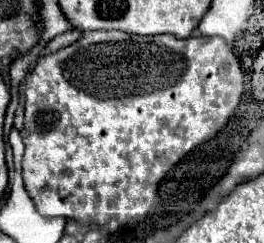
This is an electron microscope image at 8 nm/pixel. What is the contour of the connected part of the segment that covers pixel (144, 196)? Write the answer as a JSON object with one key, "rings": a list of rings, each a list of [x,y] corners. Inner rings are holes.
{"rings":[[[122,31],[82,33],[82,37],[78,41],[74,41],[72,45],[68,45],[56,53],[40,57],[36,67],[26,75],[26,89],[24,89],[26,117],[24,117],[24,133],[22,133],[22,139],[26,145],[24,161],[22,161],[24,185],[26,185],[32,201],[36,203],[38,211],[48,217],[62,215],[68,219],[76,219],[78,223],[96,223],[96,225],[104,225],[116,217],[122,223],[122,227],[137,220],[143,221],[145,218],[151,218],[156,211],[156,207],[152,206],[152,203],[156,201],[155,197],[160,181],[194,147],[212,139],[226,125],[226,121],[234,115],[234,111],[240,103],[240,97],[242,97],[240,59],[234,57],[230,45],[222,37],[202,37],[202,35],[196,37],[196,35],[192,35],[188,39],[176,39],[174,35],[140,37],[140,35],[126,35]]]}

